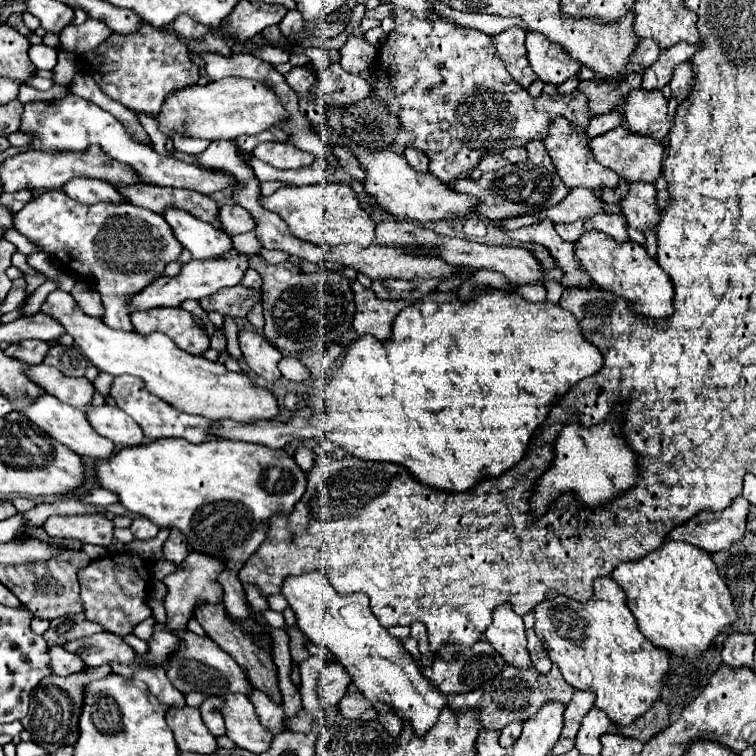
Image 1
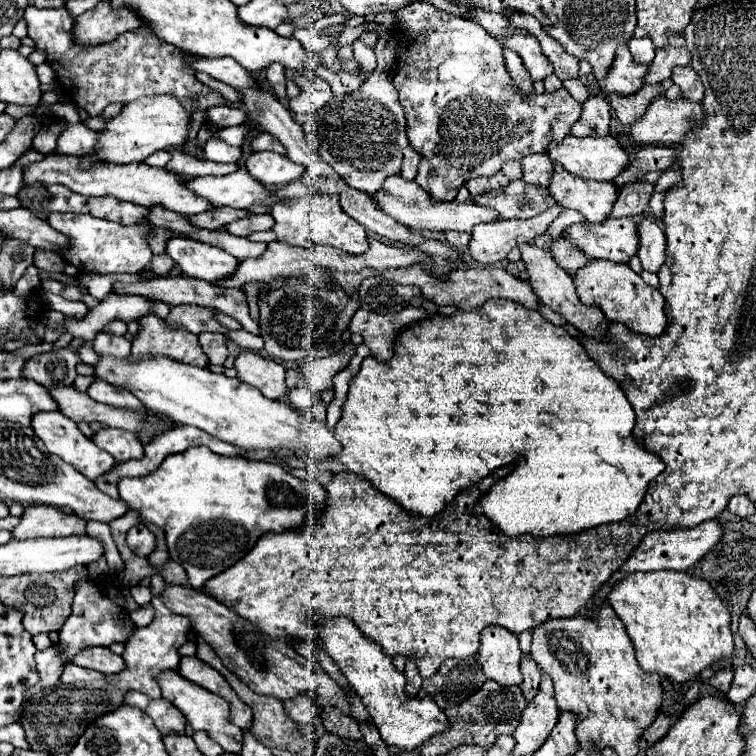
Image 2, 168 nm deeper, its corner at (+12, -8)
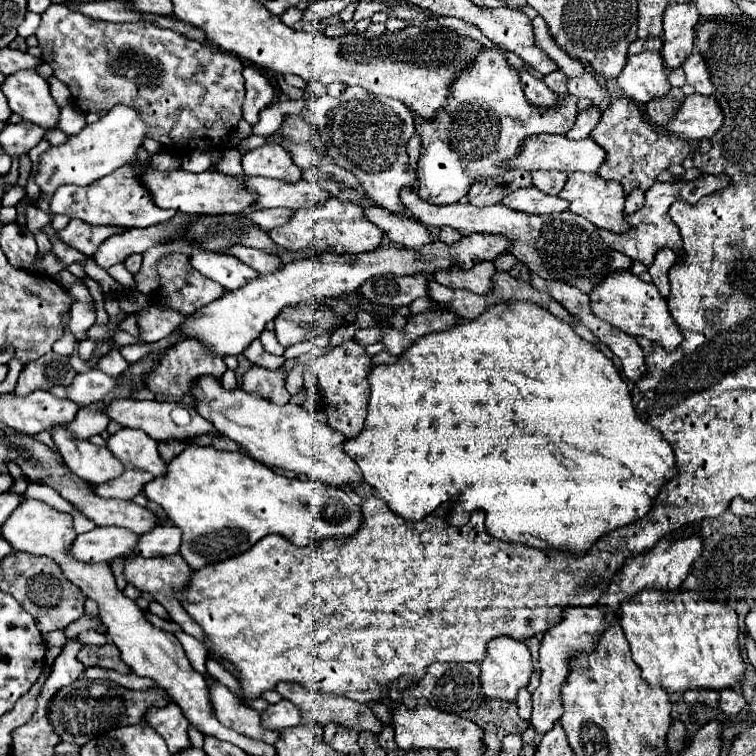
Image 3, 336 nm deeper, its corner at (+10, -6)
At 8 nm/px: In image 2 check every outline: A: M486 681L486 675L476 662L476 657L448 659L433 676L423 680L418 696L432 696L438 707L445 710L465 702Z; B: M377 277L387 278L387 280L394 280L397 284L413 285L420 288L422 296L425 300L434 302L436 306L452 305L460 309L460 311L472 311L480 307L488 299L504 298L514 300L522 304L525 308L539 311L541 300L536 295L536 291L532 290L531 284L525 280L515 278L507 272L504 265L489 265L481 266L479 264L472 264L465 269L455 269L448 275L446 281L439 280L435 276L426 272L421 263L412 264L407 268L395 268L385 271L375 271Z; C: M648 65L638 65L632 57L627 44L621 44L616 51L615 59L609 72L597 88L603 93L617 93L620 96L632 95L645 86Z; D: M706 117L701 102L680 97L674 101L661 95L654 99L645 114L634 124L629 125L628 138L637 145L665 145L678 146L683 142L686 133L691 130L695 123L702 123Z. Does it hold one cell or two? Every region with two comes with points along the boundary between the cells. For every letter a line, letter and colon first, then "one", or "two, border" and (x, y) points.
A: one
B: one
C: one
D: one

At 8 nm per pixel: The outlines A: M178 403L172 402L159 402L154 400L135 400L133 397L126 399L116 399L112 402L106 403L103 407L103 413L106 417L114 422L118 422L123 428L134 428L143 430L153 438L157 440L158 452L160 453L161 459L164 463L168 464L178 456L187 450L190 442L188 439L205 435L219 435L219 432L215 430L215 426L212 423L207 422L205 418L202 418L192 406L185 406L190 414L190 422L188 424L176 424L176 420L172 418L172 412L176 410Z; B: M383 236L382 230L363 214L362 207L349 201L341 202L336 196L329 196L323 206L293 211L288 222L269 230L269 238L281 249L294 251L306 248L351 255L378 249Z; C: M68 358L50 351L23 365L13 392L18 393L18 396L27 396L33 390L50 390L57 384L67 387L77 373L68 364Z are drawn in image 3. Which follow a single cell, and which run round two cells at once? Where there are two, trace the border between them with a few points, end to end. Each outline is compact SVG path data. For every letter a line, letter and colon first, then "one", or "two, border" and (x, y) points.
A: two, border (187, 439), (168, 438), (157, 442)
B: one
C: one

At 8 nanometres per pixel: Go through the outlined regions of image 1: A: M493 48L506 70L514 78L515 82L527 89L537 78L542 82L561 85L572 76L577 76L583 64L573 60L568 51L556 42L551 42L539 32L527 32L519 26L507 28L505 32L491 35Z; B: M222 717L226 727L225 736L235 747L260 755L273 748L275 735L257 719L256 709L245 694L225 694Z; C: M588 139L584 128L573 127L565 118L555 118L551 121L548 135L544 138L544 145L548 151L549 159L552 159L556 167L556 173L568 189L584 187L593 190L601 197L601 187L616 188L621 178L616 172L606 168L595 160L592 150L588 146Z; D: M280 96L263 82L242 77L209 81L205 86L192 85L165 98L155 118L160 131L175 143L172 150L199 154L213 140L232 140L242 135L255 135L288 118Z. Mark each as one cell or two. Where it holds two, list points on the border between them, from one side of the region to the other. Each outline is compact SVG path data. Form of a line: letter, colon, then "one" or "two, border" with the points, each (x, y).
A: two, border (527, 32), (524, 39), (526, 59), (529, 68), (537, 77)
B: one
C: one
D: two, border (168, 136), (175, 130), (184, 136), (202, 137), (211, 141)

